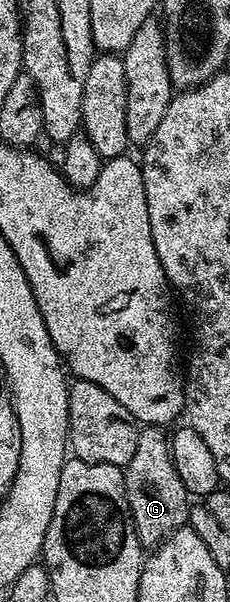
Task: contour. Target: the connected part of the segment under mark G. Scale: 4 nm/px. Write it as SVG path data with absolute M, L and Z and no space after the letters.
M155 425L144 426L139 433L137 453L133 453L133 457L123 468L125 493L133 525L137 529L139 543L145 549L158 547L189 519L189 493L173 465L168 432L163 431L166 430Z

